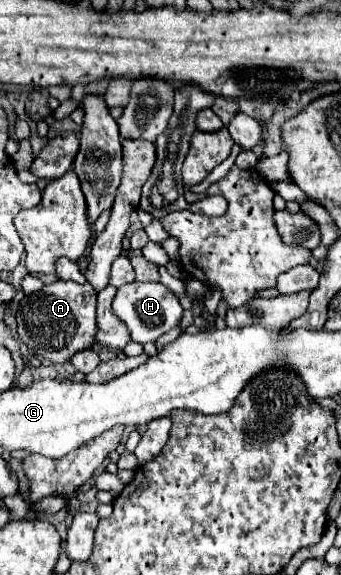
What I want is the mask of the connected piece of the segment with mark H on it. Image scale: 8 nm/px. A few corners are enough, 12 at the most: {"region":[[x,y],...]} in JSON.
{"region":[[163,284],[117,290],[113,314],[133,342],[155,342],[183,308]]}

